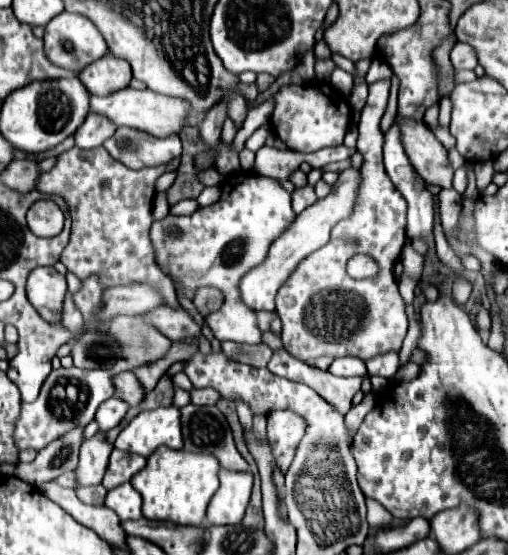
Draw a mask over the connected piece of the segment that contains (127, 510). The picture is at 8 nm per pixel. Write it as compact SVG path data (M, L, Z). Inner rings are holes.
M126 482L122 486L116 486L114 490L110 490L106 494L104 506L112 508L120 516L120 520L138 520L138 518L142 518L142 512L140 512L142 498L132 488L130 482Z

